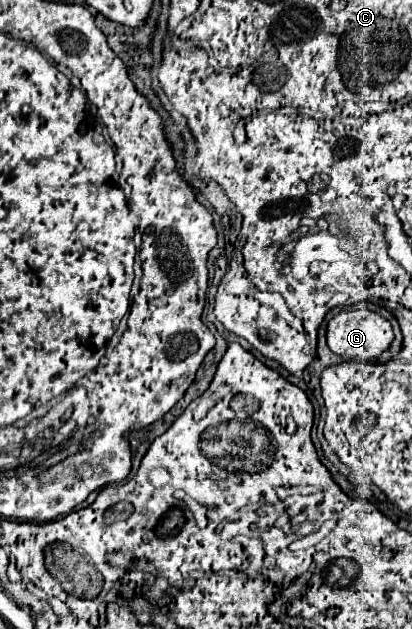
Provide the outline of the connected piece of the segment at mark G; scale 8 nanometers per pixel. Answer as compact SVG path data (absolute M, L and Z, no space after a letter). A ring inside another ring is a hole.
M367 306L343 310L337 316L333 316L327 324L327 344L343 360L375 360L391 348L391 342L391 324L377 312L371 312Z

